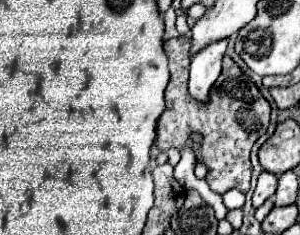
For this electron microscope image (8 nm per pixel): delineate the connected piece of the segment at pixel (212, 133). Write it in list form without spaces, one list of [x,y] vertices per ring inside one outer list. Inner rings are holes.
[[[175,37],[165,41],[165,53],[169,57],[171,81],[165,91],[167,109],[157,123],[157,147],[159,151],[167,151],[171,147],[177,149],[183,141],[191,141],[193,135],[201,135],[201,147],[193,149],[199,163],[207,167],[207,183],[215,193],[223,193],[227,189],[239,189],[243,193],[249,191],[251,183],[251,147],[255,141],[267,131],[271,107],[267,99],[259,93],[253,81],[237,67],[237,63],[225,55],[223,71],[219,81],[209,91],[209,99],[205,103],[193,99],[187,91],[189,77],[189,37]]]

